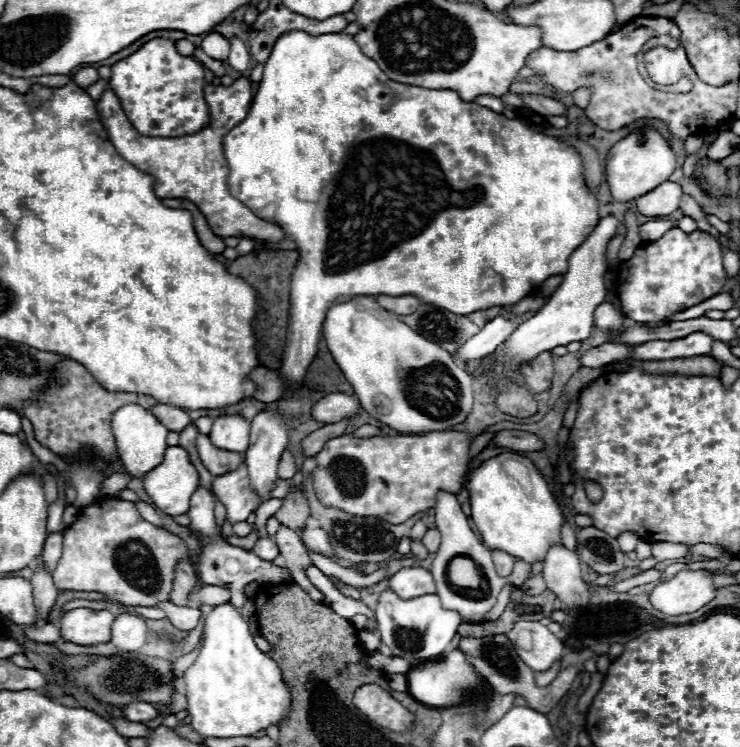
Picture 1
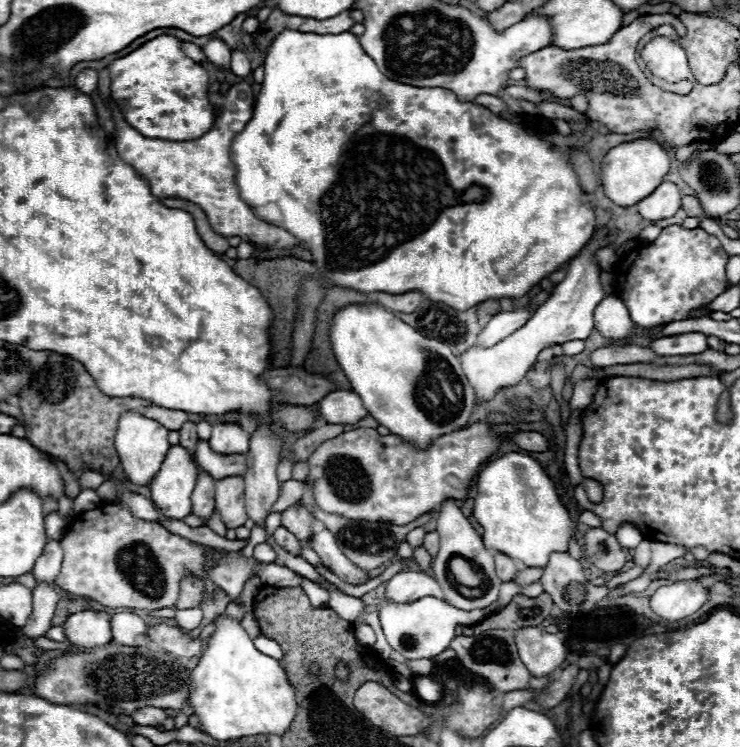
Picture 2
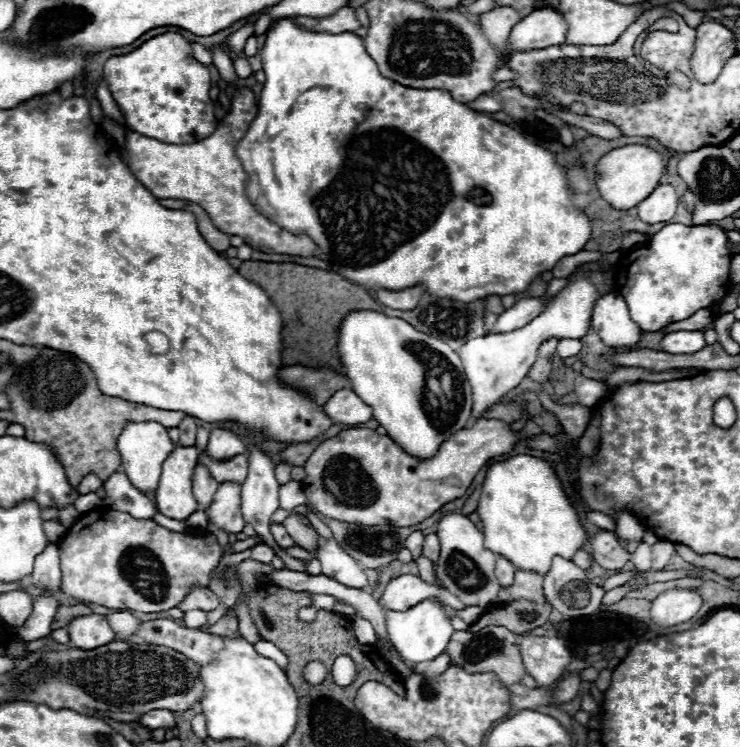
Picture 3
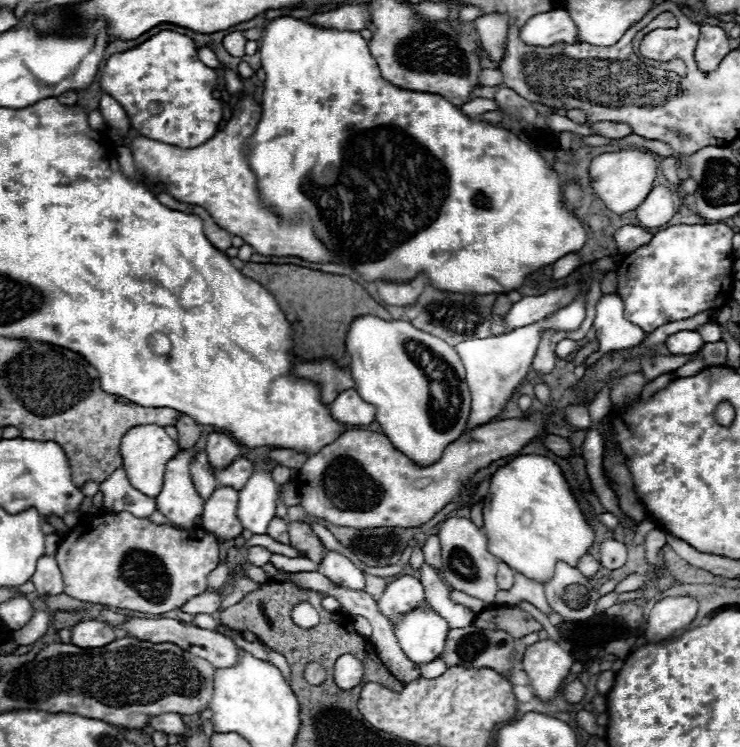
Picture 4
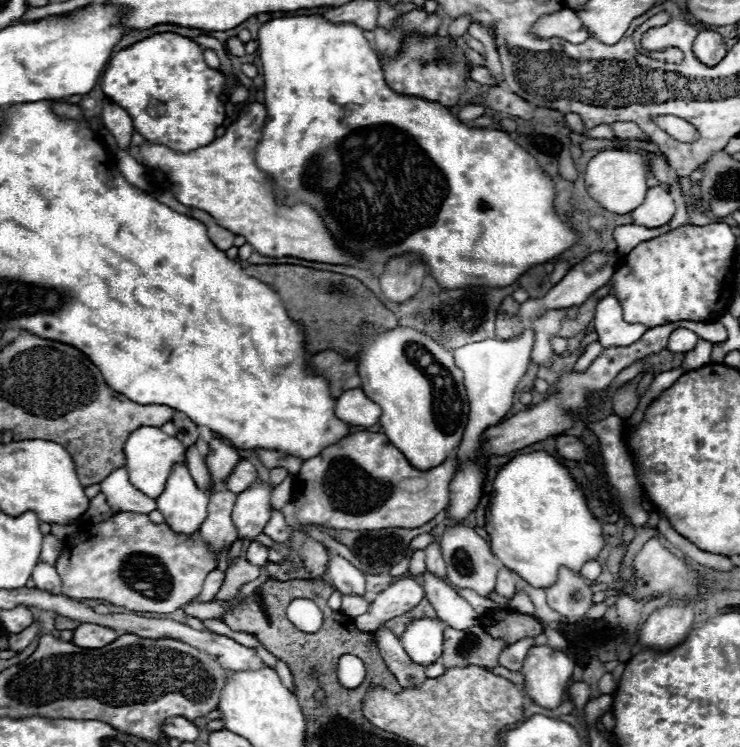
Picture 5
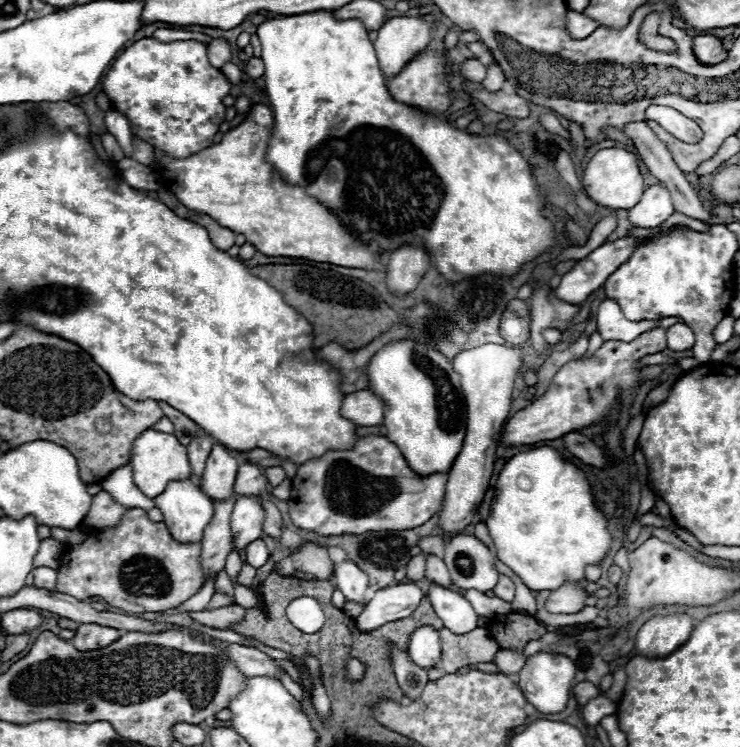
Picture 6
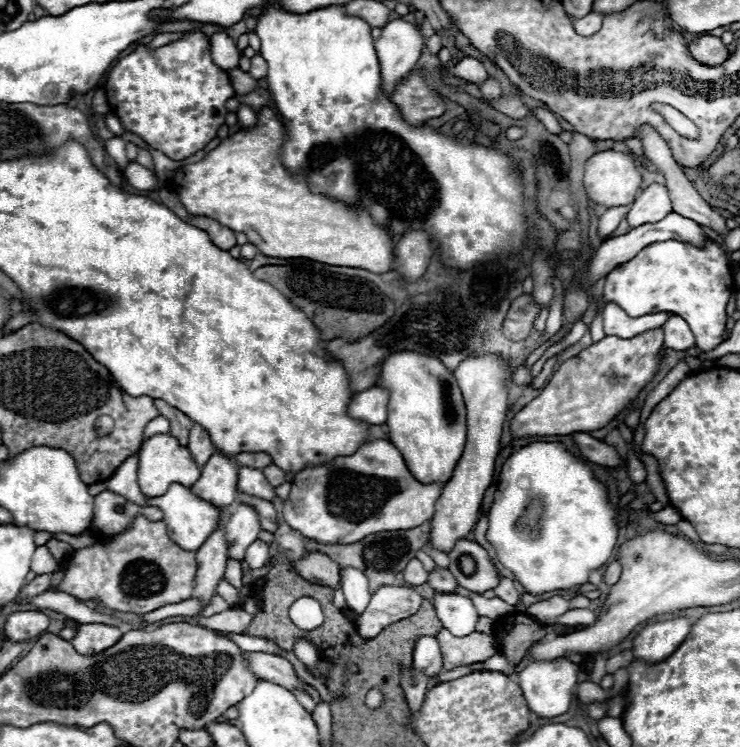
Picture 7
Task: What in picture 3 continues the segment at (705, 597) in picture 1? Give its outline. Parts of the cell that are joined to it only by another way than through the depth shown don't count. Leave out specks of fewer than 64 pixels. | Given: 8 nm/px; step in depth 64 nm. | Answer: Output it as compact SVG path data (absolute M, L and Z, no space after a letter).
M670 588L652 600L652 620L660 628L690 620L702 606L702 596L692 588Z

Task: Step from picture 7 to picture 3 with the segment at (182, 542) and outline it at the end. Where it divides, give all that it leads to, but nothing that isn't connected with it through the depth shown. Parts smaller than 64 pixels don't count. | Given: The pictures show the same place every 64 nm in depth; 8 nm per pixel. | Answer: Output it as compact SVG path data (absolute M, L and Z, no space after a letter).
M198 428L196 448L175 447L162 464L162 476L154 492L158 512L174 520L186 520L198 510L192 496L192 474L198 462L198 454L208 444L210 430Z

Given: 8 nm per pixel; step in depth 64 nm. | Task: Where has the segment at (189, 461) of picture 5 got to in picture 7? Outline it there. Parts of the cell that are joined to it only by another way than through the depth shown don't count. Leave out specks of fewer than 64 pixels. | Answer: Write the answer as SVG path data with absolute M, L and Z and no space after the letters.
M194 424L194 430L190 432L188 450L190 450L190 454L192 454L198 468L202 468L208 462L210 454L214 454L214 444L212 444L208 432L198 424Z

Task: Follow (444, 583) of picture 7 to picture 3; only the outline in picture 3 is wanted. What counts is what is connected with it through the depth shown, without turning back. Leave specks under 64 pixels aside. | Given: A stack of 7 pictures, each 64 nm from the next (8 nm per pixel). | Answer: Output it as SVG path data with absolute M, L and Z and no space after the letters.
M428 534L426 540L424 540L424 556L428 556L430 560L438 560L438 550L440 550L440 544L438 544L438 536L436 534Z

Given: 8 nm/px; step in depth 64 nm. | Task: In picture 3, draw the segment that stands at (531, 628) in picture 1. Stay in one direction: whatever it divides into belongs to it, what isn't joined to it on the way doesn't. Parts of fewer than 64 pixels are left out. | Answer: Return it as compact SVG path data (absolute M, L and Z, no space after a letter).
M532 632L520 634L520 652L528 674L540 688L558 682L570 662L564 640L556 636L534 636Z

